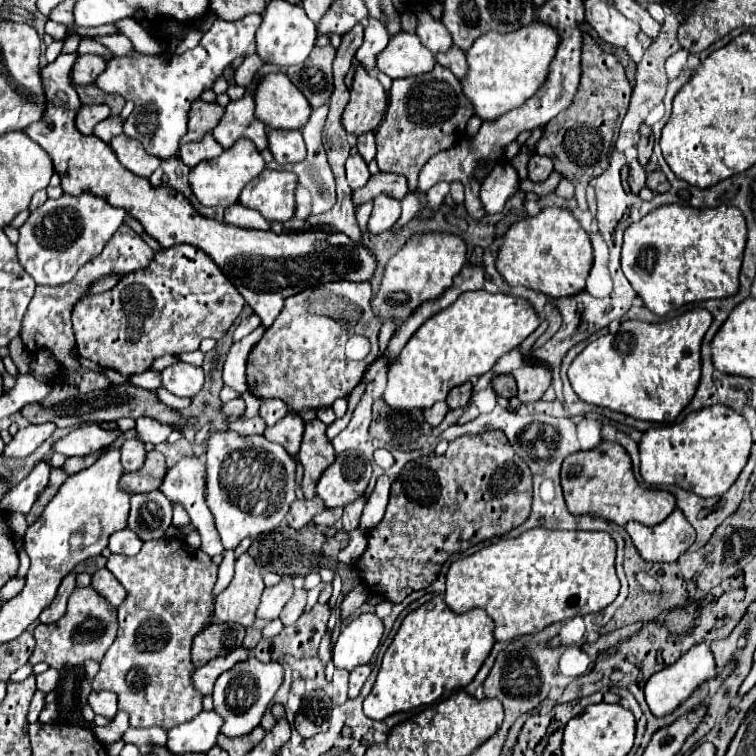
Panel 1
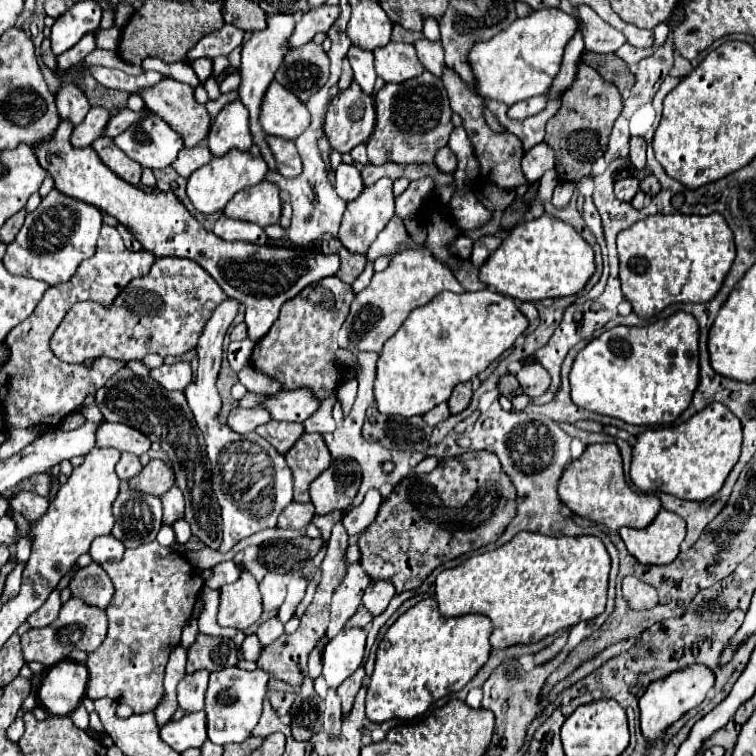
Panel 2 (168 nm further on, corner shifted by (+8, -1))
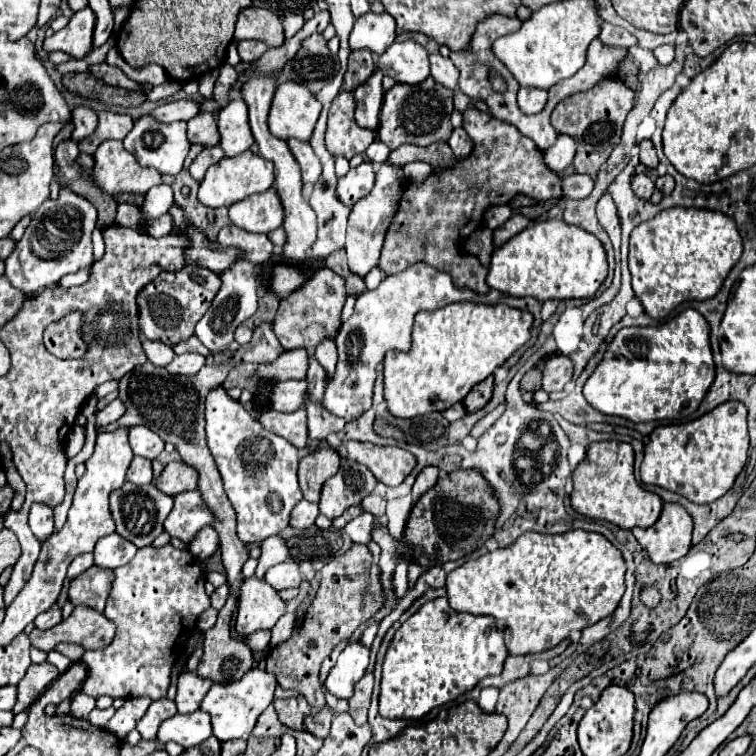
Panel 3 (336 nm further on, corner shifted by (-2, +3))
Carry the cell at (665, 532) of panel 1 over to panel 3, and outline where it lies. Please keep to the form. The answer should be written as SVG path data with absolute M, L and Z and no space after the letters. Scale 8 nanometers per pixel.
M664 503L660 519L648 529L632 529L652 563L672 563L688 553L692 539L692 517L678 503Z

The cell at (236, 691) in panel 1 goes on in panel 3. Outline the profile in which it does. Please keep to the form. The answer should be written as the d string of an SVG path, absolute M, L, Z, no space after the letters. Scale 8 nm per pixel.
M252 667L250 671L246 671L246 675L238 681L230 681L230 683L214 683L208 691L208 695L202 701L202 711L212 715L212 729L214 729L214 737L218 737L220 741L230 741L230 739L246 739L260 713L272 703L274 699L274 687L276 687L276 679L272 673L262 671L258 667Z

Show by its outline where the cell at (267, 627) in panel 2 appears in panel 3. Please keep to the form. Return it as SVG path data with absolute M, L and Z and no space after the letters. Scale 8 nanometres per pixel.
M258 631L258 633L252 633L246 641L254 651L260 651L260 649L266 649L268 643L270 643L270 631Z

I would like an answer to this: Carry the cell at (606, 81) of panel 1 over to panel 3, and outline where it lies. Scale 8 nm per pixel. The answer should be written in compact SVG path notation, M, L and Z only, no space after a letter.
M602 79L590 91L576 93L556 105L552 113L552 125L558 133L570 135L576 141L578 149L572 163L576 173L596 177L600 165L610 157L612 149L620 143L622 125L632 105L634 105L634 91L626 87L620 79Z

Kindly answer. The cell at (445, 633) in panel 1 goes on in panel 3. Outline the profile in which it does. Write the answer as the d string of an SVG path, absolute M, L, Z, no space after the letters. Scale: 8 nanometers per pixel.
M440 597L424 603L408 621L396 631L382 667L380 681L380 715L386 719L420 719L430 709L454 701L488 675L500 675L508 649L502 643L502 631L496 629L494 619L488 615L470 615L450 609L448 599Z

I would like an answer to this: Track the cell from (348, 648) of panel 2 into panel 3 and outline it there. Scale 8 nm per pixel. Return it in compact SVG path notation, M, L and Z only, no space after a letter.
M352 641L340 653L336 665L330 669L324 685L326 689L340 699L348 699L354 691L354 683L362 679L370 661L370 649L362 641Z

